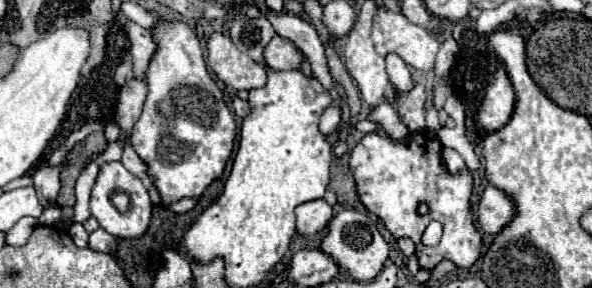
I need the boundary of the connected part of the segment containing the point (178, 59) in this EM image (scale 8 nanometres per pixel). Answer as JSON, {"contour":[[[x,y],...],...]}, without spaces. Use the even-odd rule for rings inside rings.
{"contour":[[[157,18],[151,28],[151,36],[153,36],[153,42],[157,44],[157,50],[147,68],[149,94],[143,104],[141,118],[133,128],[131,146],[141,156],[141,160],[145,160],[145,164],[155,166],[153,172],[157,176],[157,188],[161,192],[163,204],[173,204],[181,198],[199,198],[213,180],[221,178],[225,164],[233,152],[237,126],[231,110],[223,102],[221,90],[217,88],[217,84],[207,72],[203,50],[195,32],[183,22]]]}

